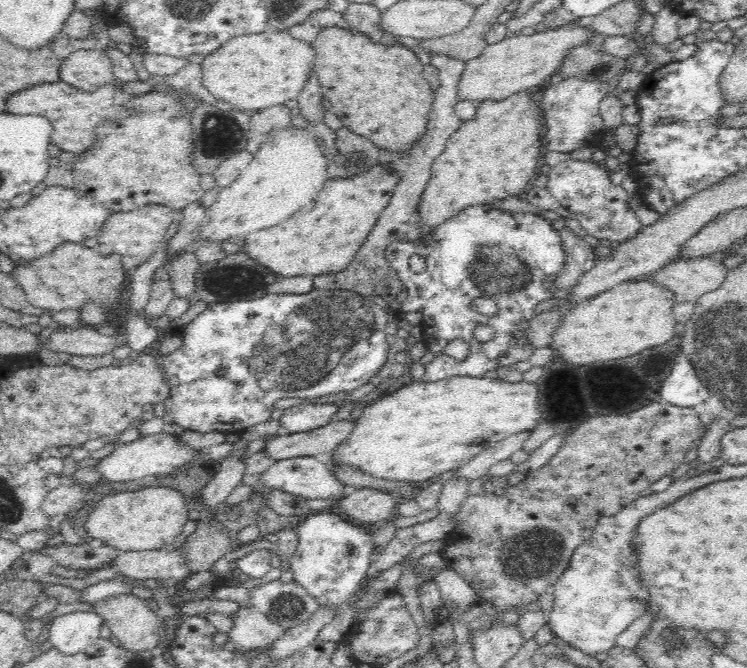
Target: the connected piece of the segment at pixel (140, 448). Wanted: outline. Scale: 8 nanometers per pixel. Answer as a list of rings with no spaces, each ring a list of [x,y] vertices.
[[[162,432],[160,434],[152,434],[152,436],[140,437],[129,443],[122,443],[92,467],[100,472],[103,478],[102,481],[127,482],[146,478],[146,476],[169,475],[178,467],[188,465],[191,460],[194,460],[197,464],[207,464],[206,450],[194,450],[184,444],[180,444],[178,437],[179,435],[176,434]]]

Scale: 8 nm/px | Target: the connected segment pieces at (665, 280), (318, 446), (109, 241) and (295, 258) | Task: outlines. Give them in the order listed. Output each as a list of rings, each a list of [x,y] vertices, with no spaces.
[[[709,257],[677,258],[650,274],[649,280],[670,290],[675,295],[675,303],[696,304],[703,294],[722,286],[727,272],[722,261]]]
[[[336,419],[326,426],[315,430],[278,435],[265,444],[265,453],[272,460],[288,460],[288,458],[314,457],[336,450],[338,444],[345,442],[353,432],[355,420]]]
[[[147,205],[131,212],[112,213],[98,233],[97,242],[100,242],[98,247],[108,250],[110,254],[112,252],[120,254],[125,271],[140,266],[160,249],[162,238],[166,236],[168,227],[173,223],[172,212],[163,205]]]
[[[392,163],[387,166],[376,164],[368,173],[356,175],[356,178],[328,180],[322,192],[318,194],[318,198],[310,204],[310,208],[298,210],[294,216],[290,216],[286,222],[278,226],[270,226],[270,228],[248,234],[245,237],[243,250],[249,258],[269,268],[278,278],[314,277],[340,272],[348,266],[349,262],[352,262],[362,244],[366,242],[380,212],[388,206],[392,194],[396,192],[398,182],[400,182],[400,177],[394,171]]]

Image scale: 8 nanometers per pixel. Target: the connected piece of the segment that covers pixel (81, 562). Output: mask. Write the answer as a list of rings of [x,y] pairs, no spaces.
[[[87,541],[77,545],[64,542],[55,547],[45,546],[35,553],[51,556],[56,560],[59,567],[96,570],[96,568],[100,568],[106,563],[111,564],[119,555],[119,551],[117,548],[106,544],[91,548]]]

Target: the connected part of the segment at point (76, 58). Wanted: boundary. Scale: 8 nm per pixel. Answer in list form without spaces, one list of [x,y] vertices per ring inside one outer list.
[[[100,48],[72,52],[64,58],[59,75],[60,81],[82,92],[92,92],[115,81],[112,60]]]

